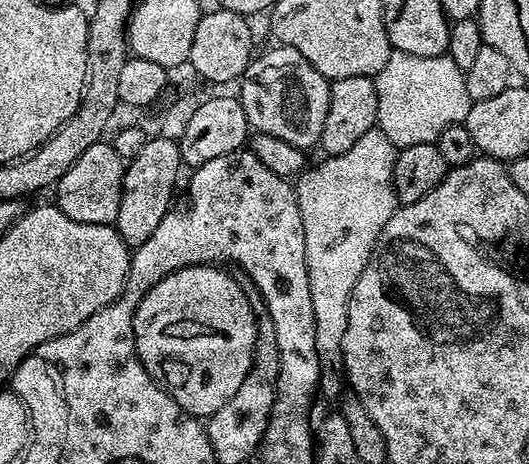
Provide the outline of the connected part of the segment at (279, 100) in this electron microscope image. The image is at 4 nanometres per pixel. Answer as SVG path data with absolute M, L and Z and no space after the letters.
M279 44L273 45L273 47L273 50L268 50L265 54L257 53L244 70L244 77L239 79L238 82L238 87L240 86L240 91L238 91L240 103L248 117L249 127L253 131L269 134L270 136L278 136L278 140L286 140L286 144L294 144L299 150L311 151L311 146L315 147L322 136L322 124L326 124L326 112L330 108L330 92L332 91L329 79L324 78L322 72L318 72L318 68L314 68L314 64L310 64L310 60L306 60L306 56L302 56L302 52L298 52L294 47Z

